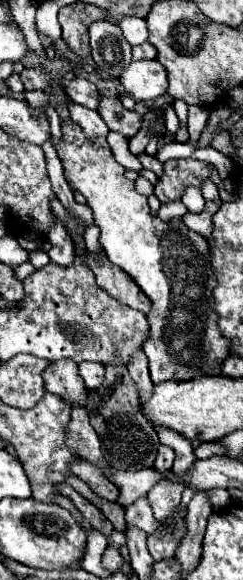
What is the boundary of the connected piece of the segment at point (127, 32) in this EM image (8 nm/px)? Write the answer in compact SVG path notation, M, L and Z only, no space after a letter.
M123 17L123 21L119 21L119 27L123 31L123 37L131 43L131 45L141 45L143 41L147 41L147 25L145 19L139 17Z

